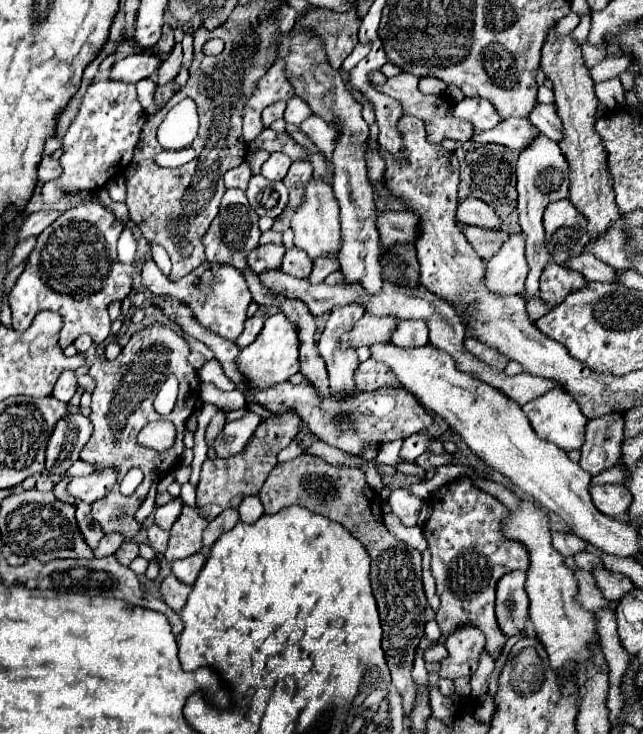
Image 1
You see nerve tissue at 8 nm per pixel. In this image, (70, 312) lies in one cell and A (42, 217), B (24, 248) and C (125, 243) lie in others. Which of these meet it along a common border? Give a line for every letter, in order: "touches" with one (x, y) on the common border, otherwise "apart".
A: touches (51, 224)
B: touches (33, 247)
C: touches (116, 250)

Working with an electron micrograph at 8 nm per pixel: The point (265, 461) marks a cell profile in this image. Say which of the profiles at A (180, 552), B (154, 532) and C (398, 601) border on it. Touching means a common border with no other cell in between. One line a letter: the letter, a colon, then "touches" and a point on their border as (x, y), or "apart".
A: touches (201, 515)
B: apart
C: touches (267, 478)

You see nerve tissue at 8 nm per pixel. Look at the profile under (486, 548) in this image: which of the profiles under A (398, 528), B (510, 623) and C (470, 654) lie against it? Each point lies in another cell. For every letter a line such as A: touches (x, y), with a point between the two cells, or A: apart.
A: touches (425, 538)
B: touches (494, 600)
C: touches (473, 626)

